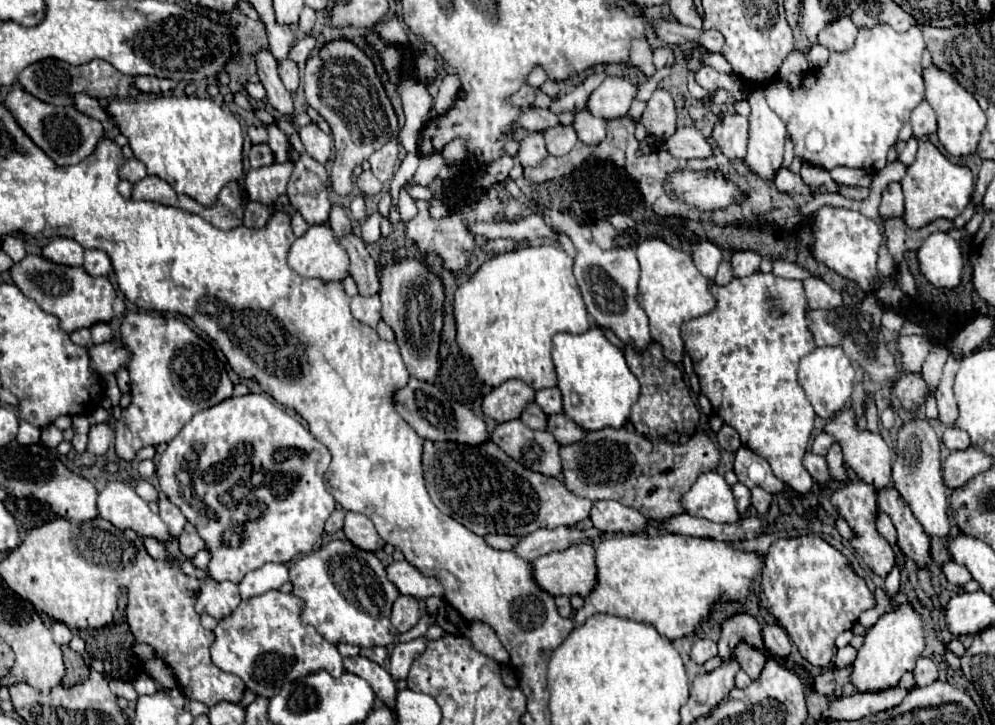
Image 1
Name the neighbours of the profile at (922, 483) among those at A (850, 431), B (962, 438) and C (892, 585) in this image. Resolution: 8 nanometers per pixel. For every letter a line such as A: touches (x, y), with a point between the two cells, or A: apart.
A: touches (891, 468)
B: touches (941, 441)
C: apart

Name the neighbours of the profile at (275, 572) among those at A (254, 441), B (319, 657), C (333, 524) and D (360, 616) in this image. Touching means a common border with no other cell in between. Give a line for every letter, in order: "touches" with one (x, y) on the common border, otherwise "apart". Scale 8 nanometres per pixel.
A: touches (261, 567)
B: touches (260, 594)
C: apart
D: touches (287, 573)

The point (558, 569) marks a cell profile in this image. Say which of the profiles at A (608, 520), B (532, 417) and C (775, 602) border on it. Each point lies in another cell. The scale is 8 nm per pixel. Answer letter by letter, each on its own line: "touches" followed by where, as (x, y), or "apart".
A: apart
B: apart
C: apart

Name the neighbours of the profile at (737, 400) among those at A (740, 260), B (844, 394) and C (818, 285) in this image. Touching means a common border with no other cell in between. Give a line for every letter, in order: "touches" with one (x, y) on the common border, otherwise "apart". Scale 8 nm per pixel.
A: touches (746, 276)
B: touches (802, 386)
C: touches (804, 294)

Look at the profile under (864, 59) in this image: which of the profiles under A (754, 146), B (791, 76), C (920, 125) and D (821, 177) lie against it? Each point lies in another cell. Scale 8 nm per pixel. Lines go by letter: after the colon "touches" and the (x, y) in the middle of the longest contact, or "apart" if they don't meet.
A: touches (777, 114)
B: touches (789, 87)
C: touches (913, 109)
D: touches (816, 165)

